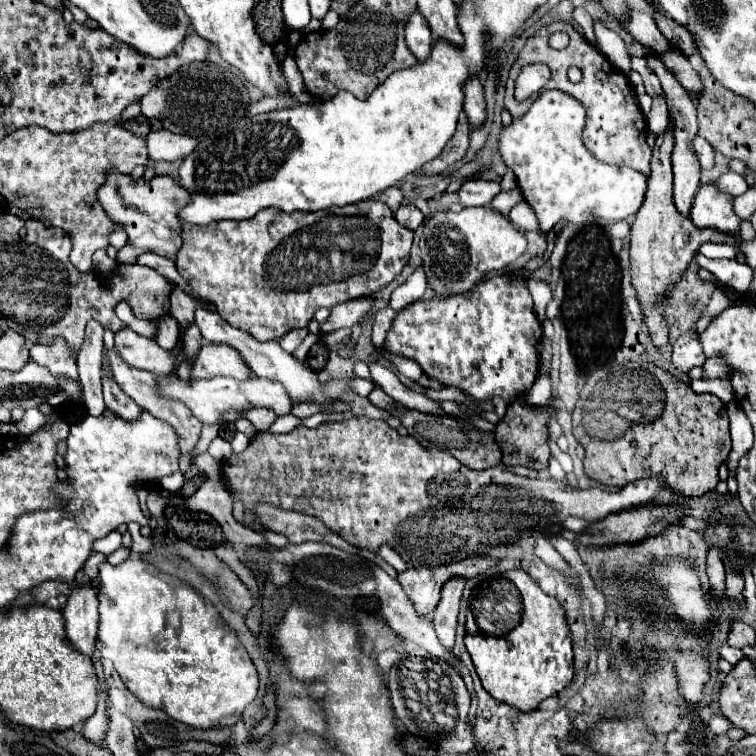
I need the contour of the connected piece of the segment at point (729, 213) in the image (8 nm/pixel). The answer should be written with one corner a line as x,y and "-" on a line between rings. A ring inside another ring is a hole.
705,183
693,201
691,221
697,227
715,227
725,233
739,233
741,219
733,213
733,197
719,191
715,183

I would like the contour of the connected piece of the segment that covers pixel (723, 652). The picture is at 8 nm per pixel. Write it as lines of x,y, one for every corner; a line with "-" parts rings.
725,641
725,643
721,643
721,645
717,647
717,653
719,653
723,659
727,659
731,665
735,665
739,659
743,659
743,653
741,653
741,649
735,649
735,647
731,647
727,641

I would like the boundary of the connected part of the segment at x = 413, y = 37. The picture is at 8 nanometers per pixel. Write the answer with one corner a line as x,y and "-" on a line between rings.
419,11
409,15
409,21
405,25
405,41
407,41
407,47
411,49
411,53
419,61
429,57
433,37
431,37
431,29
429,29
425,17

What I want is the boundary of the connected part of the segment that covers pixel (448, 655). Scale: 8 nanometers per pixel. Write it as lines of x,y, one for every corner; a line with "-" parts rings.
375,567
375,581
377,581
377,597
379,597
379,601
381,601
381,615
385,617
385,621
389,621
391,629
393,629
403,641
407,641
407,643
411,643
411,645
419,645
419,647
423,647
431,657
445,659
449,665
453,665
453,667
463,675
463,681
465,681
469,693
471,693
471,697
475,697
475,689
473,689
473,681
471,681
469,669
467,669
467,667
461,663
461,659
455,657
449,649
443,649
443,647
441,647
441,641
437,639
435,631
433,631
431,619
425,617
425,615
417,615
417,611
413,611
413,603
409,603
409,599
407,599
407,595
405,595
403,587
401,587
393,577
389,577
381,567

